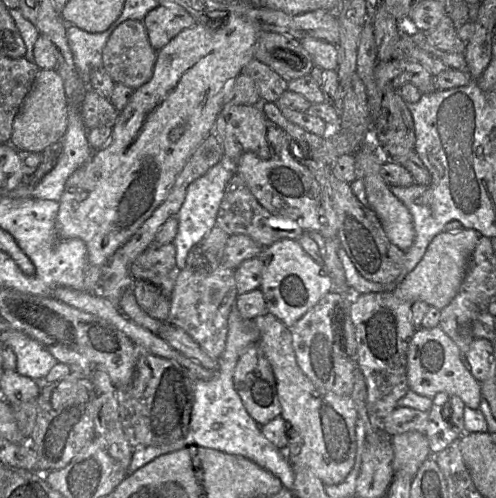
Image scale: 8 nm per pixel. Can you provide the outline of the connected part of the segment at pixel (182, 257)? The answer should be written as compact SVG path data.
M219 162L187 188L185 199L177 214L178 230L173 244L176 249L176 264L182 270L189 252L197 246L216 224L216 217L225 187L235 173L228 164Z

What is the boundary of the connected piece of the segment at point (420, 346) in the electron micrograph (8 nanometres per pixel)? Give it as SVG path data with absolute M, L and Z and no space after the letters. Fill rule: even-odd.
M439 327L418 328L413 333L406 353L406 378L409 390L420 396L432 400L437 393L446 393L458 397L470 409L479 408L480 383L462 362L459 348Z

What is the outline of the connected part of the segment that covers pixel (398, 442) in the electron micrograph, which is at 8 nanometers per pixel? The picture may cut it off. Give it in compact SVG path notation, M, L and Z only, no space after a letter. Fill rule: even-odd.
M419 432L398 434L390 441L394 453L394 473L406 473L413 478L422 463L432 456L425 435Z

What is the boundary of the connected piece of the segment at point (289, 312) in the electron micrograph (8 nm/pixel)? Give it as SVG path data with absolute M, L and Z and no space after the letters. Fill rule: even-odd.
M278 240L263 248L258 258L263 263L260 289L265 297L267 310L288 328L301 319L323 296L333 291L332 278L326 266L314 261L298 240Z

